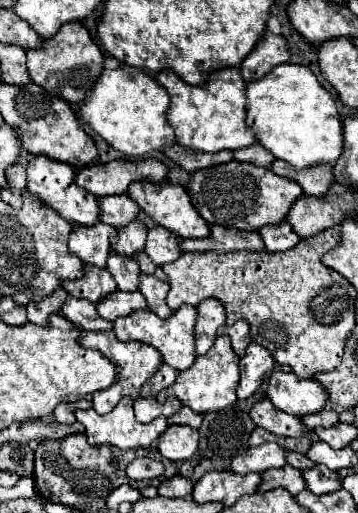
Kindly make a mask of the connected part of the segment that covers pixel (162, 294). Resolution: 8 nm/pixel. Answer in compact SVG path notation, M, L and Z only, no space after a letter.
M139 276L139 292L147 298L147 306L151 312L159 314L159 318L169 318L173 314L171 308L167 308L165 298L169 292L169 284L161 282L157 276Z

